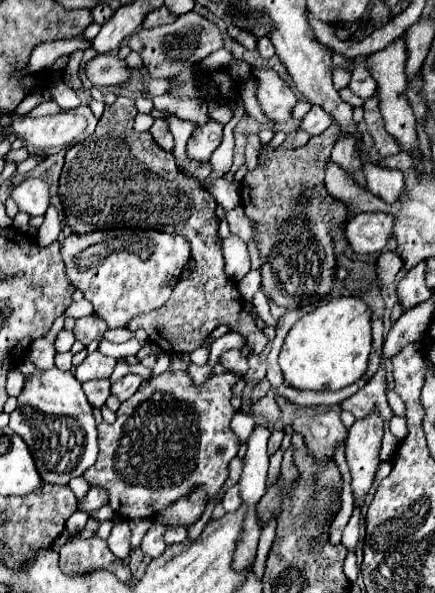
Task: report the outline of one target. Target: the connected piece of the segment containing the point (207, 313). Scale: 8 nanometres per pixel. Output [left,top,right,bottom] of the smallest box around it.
[59,97,267,354]

